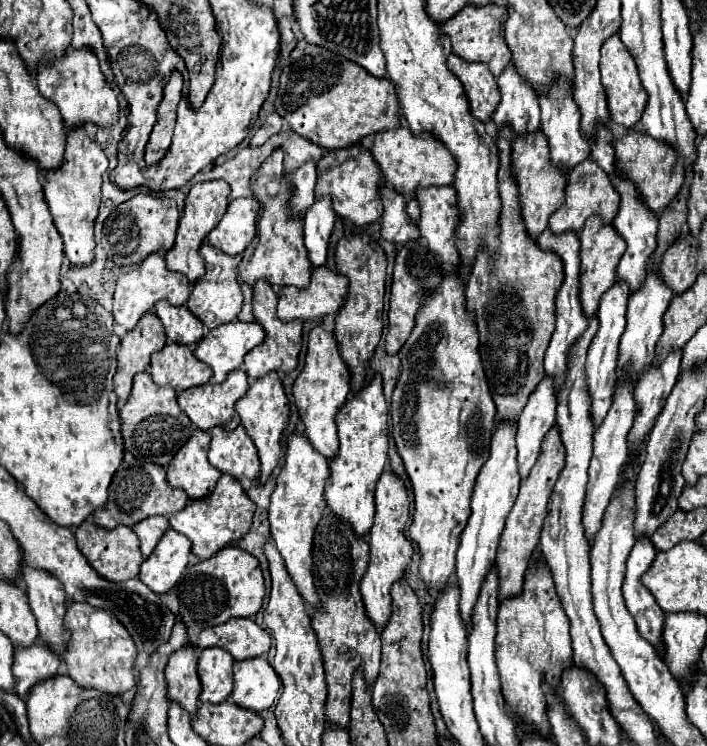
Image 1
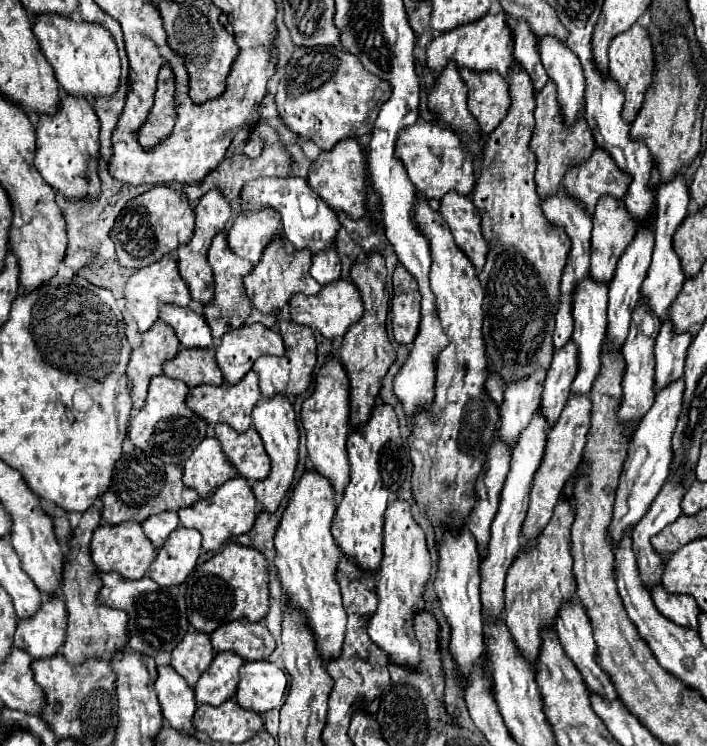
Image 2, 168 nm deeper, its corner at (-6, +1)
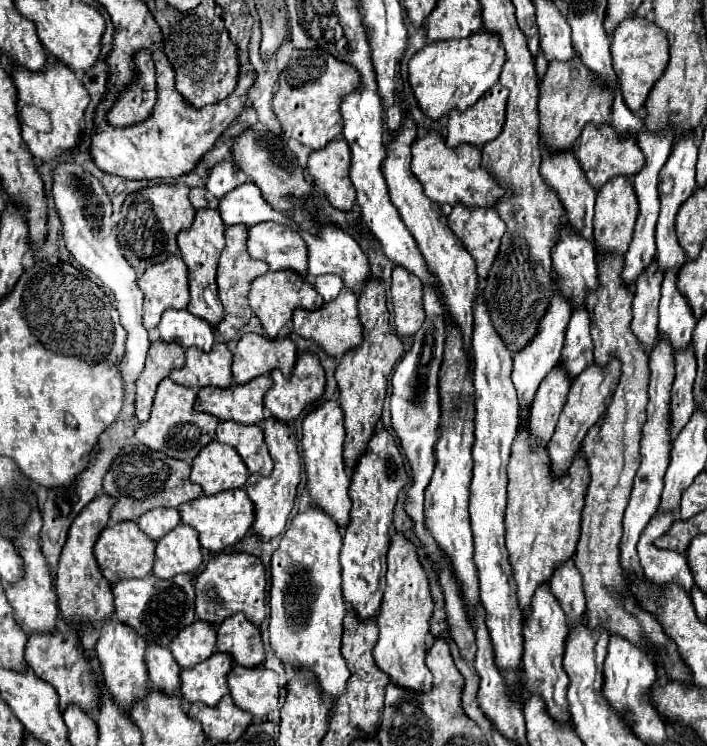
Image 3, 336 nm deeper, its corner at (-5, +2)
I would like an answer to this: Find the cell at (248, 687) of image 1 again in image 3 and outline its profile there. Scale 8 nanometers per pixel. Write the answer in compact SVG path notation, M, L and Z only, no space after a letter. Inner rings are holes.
M233 666L229 672L229 690L241 710L265 718L279 702L279 674L265 666Z

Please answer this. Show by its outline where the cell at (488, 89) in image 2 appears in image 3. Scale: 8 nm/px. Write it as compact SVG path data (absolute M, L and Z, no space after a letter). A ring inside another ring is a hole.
M495 84L489 88L479 102L467 110L449 110L447 116L447 144L451 148L467 142L473 146L483 146L485 142L499 136L505 122L507 88Z

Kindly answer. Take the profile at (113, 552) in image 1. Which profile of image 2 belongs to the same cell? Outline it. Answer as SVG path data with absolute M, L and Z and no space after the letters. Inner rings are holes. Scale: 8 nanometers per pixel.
M128 521L120 525L100 525L92 537L92 561L102 573L120 573L126 579L142 579L150 563L156 559L156 549L144 535L140 523Z

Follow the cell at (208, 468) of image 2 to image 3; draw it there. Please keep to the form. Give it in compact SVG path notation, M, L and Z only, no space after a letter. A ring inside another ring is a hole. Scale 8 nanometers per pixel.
M217 440L203 446L191 464L191 480L199 484L207 496L219 490L241 488L247 476L249 472L241 456Z

